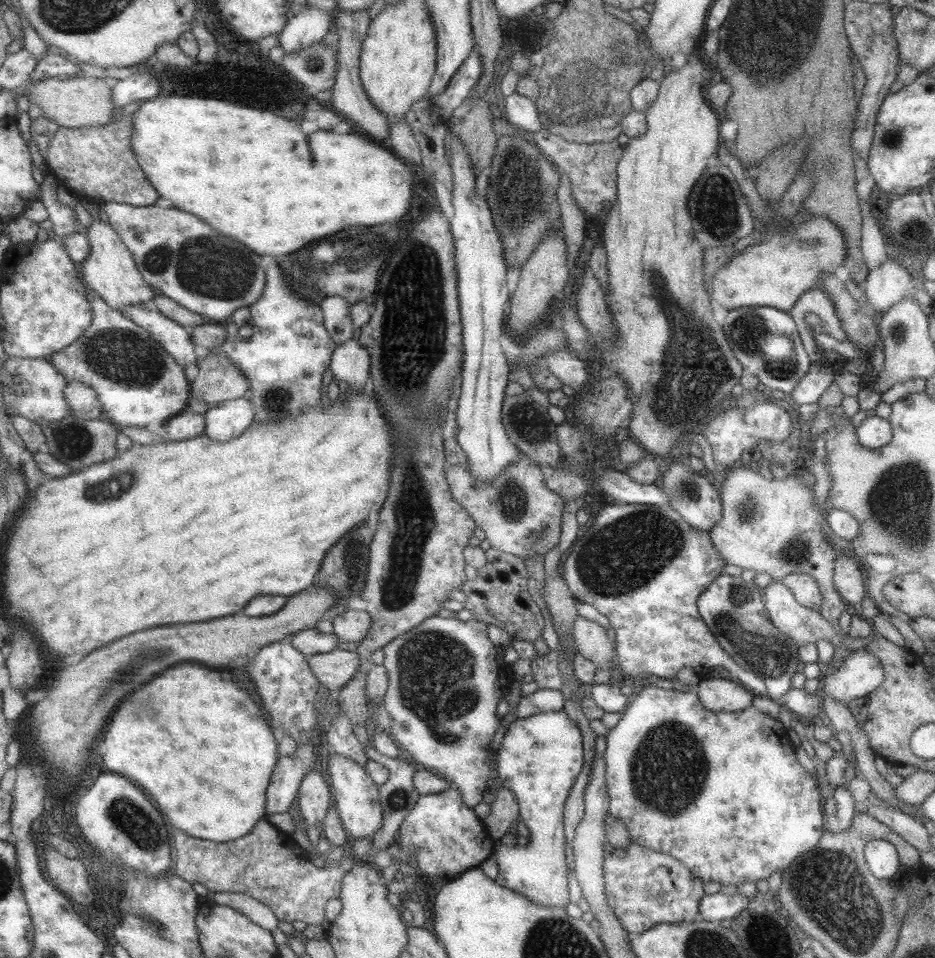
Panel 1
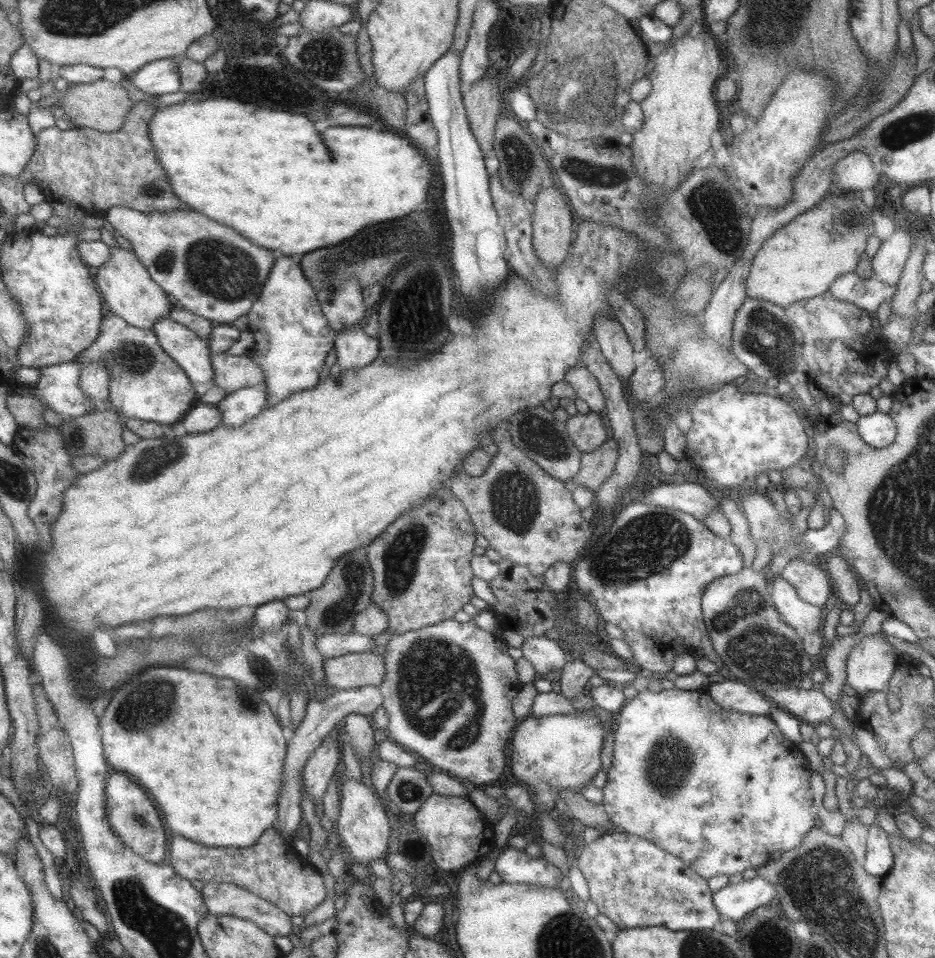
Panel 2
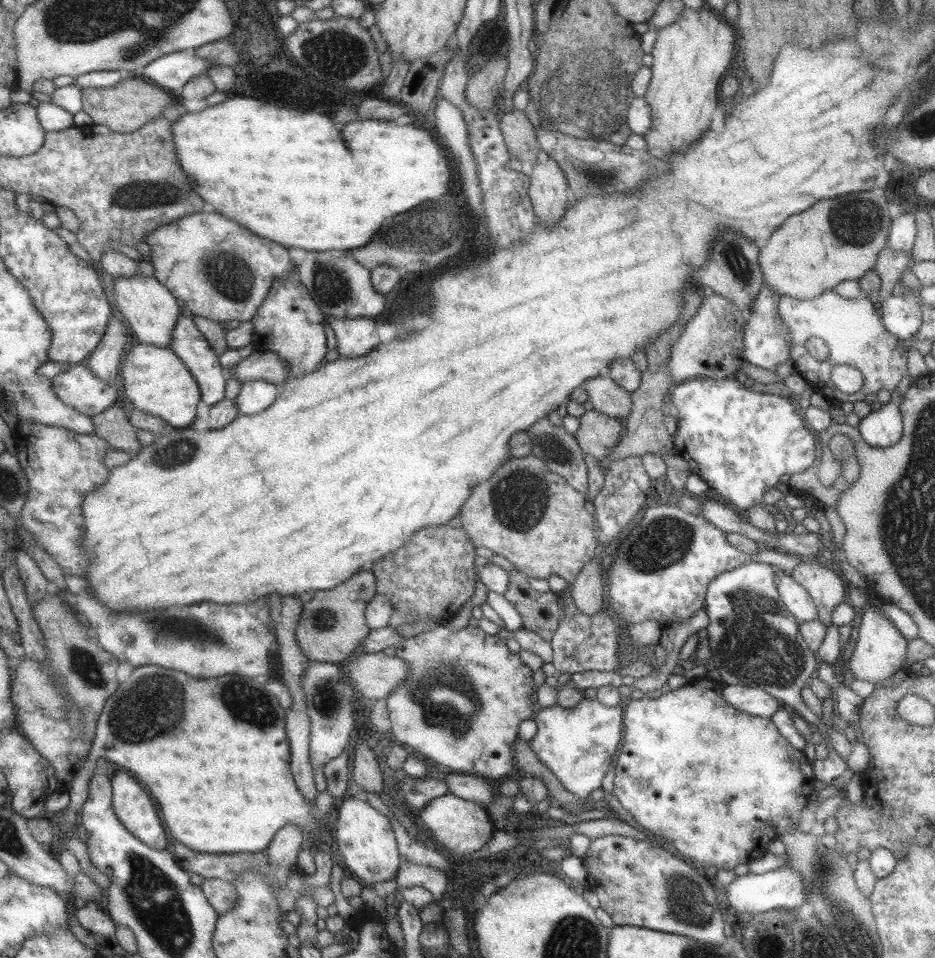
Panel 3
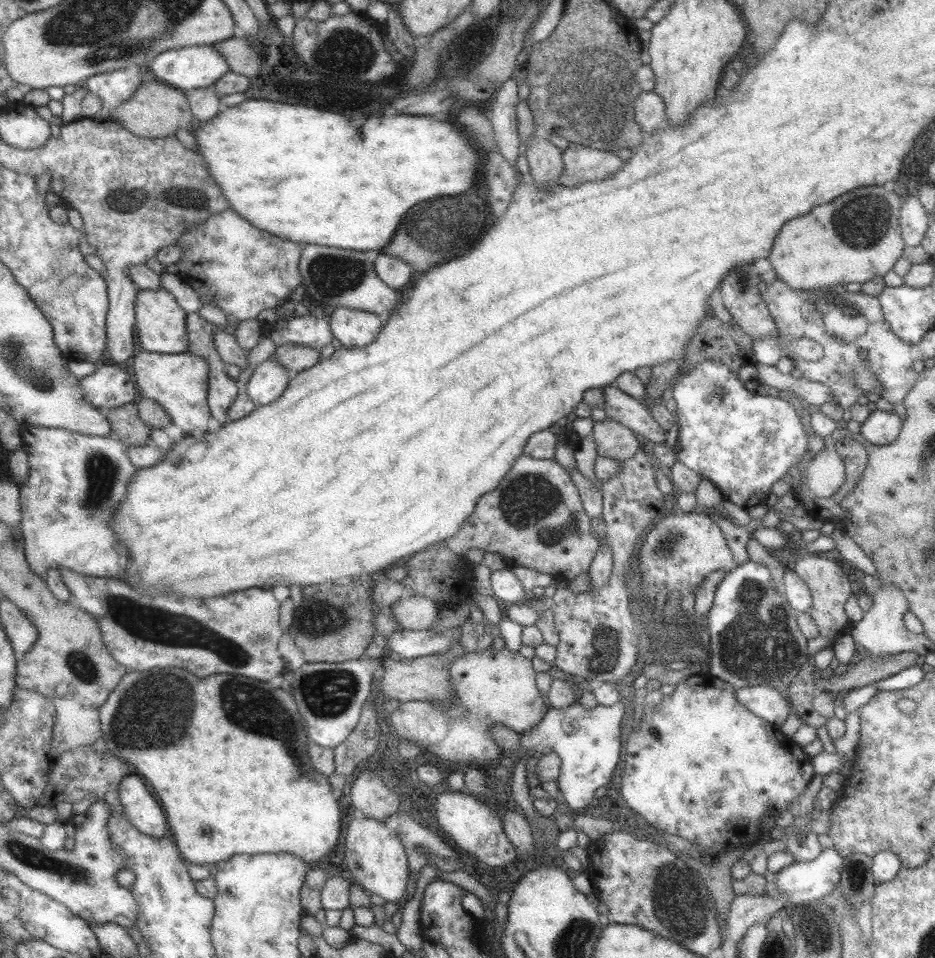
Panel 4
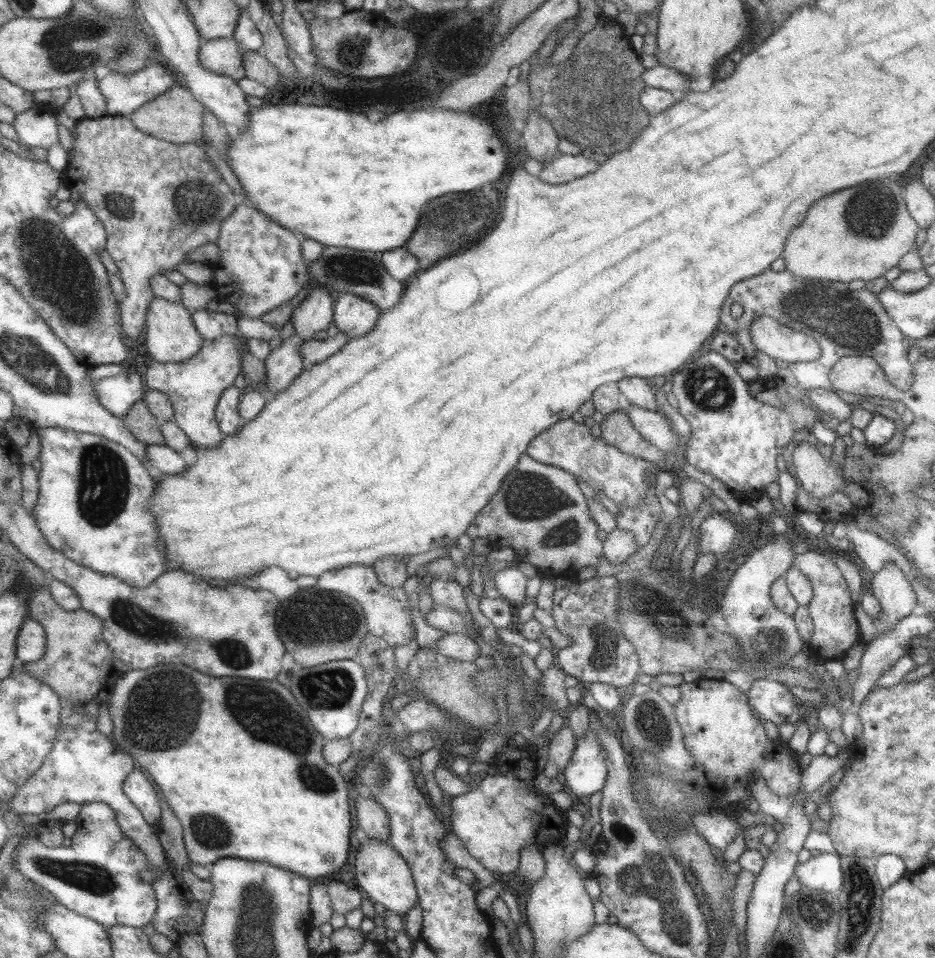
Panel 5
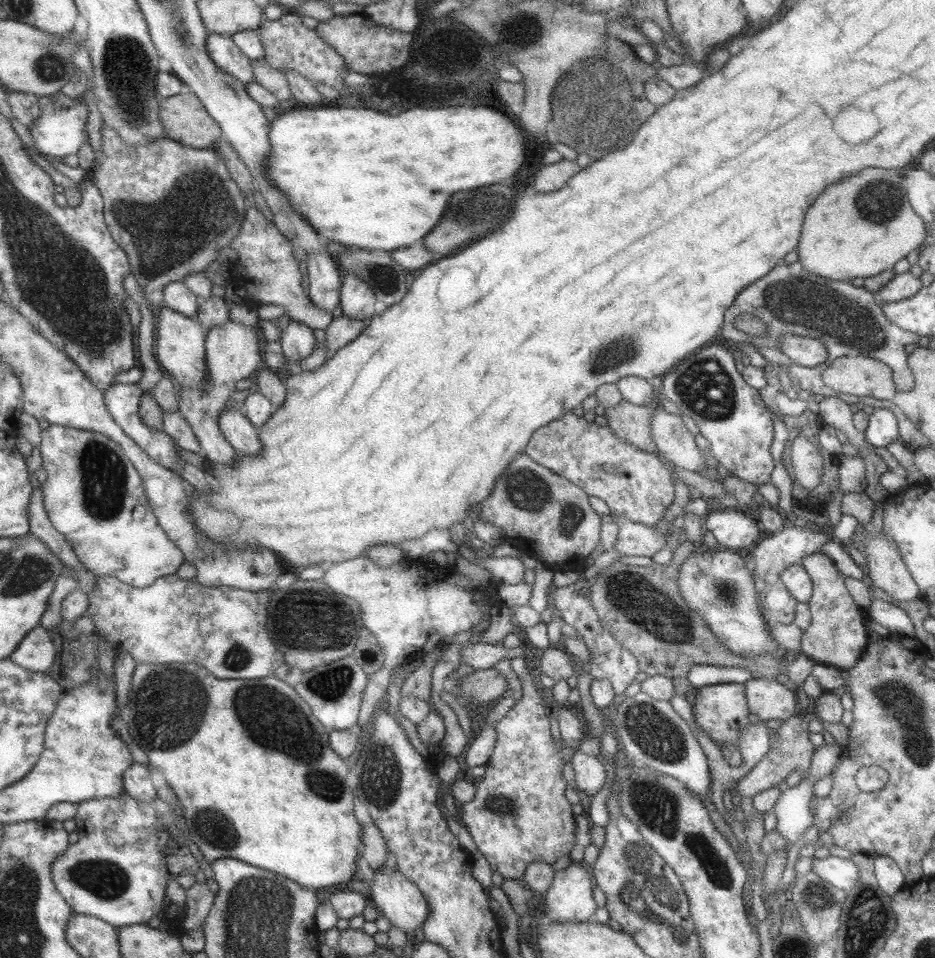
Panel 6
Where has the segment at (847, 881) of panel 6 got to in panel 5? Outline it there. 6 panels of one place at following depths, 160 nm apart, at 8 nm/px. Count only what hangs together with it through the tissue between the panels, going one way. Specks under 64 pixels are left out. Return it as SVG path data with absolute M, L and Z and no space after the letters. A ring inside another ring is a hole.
M819 853L816 857L809 857L805 862L797 863L792 874L797 877L800 886L811 890L837 894L847 889L837 853Z

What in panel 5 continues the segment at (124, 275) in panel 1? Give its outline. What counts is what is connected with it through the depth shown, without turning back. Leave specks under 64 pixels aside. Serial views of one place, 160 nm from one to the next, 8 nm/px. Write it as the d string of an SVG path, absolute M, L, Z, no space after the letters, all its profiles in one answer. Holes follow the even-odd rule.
M157 297L151 302L150 311L146 317L146 346L153 359L162 363L181 363L192 359L202 351L202 346L205 344L203 334L195 327L192 312L181 301L173 302Z

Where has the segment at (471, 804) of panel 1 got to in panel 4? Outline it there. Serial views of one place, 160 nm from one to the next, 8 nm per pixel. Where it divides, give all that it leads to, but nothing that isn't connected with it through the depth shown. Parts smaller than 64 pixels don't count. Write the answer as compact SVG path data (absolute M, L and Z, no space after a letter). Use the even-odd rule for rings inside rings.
M492 647L484 651L466 651L453 658L449 666L451 686L455 690L455 697L459 698L457 705L448 707L450 703L432 703L425 700L411 700L399 704L399 707L389 715L389 724L395 728L400 740L415 743L421 750L444 758L449 764L459 767L492 766L498 763L499 758L504 754L493 742L489 728L492 724L502 724L513 732L519 734L531 730L545 716L549 706L540 698L535 684L535 672L531 666L531 660L521 656L518 651L510 651L505 647L495 650Z

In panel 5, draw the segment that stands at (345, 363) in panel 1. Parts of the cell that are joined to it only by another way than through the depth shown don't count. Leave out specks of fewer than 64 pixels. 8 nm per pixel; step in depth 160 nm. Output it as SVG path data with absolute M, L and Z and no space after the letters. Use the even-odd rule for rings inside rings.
M348 292L338 295L332 311L333 324L339 333L345 333L347 339L357 339L369 333L381 313L373 302Z

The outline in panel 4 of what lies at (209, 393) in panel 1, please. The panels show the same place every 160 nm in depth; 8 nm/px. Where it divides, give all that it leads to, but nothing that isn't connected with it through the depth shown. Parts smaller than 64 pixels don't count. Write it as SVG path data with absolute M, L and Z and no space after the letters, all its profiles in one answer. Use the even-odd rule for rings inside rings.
M287 343L276 347L270 358L286 370L290 379L296 373L301 372L305 368L311 368L317 361L321 360L319 354L320 350L315 348L305 348L297 344Z

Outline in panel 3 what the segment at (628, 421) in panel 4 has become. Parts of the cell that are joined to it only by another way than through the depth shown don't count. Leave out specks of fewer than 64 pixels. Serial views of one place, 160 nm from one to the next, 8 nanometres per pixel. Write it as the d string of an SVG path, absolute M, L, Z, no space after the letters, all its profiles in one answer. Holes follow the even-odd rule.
M597 375L584 380L580 385L587 393L587 400L596 411L619 420L629 414L630 392L617 386L609 377Z

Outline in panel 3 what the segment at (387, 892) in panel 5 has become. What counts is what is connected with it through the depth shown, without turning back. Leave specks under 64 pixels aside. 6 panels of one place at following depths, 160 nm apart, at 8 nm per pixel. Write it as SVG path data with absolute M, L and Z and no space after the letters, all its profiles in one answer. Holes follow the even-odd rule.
M358 797L341 798L337 802L337 809L337 823L335 824L337 843L333 850L340 854L340 859L345 866L355 876L361 878L365 885L395 878L397 864L399 864L399 857L397 857L399 852L390 820Z

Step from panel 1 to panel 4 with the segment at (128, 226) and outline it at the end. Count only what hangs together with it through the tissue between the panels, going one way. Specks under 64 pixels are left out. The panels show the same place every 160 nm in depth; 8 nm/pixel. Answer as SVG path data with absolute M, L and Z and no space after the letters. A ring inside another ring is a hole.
M230 209L211 216L207 224L185 232L177 244L185 251L176 263L180 275L200 294L205 304L217 306L224 315L231 314L237 321L256 319L261 310L281 305L283 298L302 284L298 262L303 245L275 238L271 233L254 228Z

